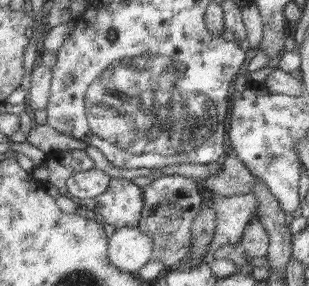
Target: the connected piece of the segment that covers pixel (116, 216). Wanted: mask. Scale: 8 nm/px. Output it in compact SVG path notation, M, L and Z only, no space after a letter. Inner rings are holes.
M112 178L107 191L97 197L80 203L94 211L107 225L115 229L135 227L142 219L145 197L143 189L125 178Z

